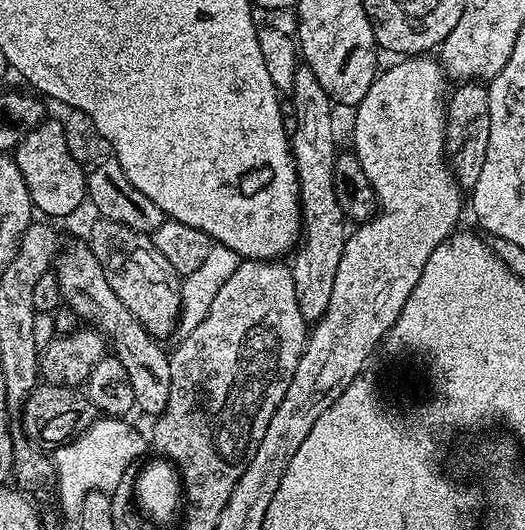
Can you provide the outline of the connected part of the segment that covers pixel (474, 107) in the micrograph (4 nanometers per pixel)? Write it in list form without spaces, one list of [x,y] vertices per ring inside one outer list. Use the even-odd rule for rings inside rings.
[[[473,80],[471,82],[465,82],[455,87],[457,90],[451,91],[450,97],[446,102],[446,121],[444,124],[444,141],[446,143],[446,161],[452,171],[453,176],[457,182],[460,183],[461,187],[465,191],[472,191],[473,188],[478,184],[478,176],[482,176],[482,164],[486,164],[486,148],[488,147],[488,141],[490,140],[490,96],[488,95],[488,86],[481,84],[479,81]]]

